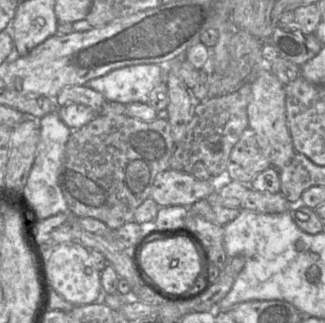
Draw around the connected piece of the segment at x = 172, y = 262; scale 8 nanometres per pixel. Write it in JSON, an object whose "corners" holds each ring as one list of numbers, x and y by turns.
{"corners":[[186,237,156,240,140,255,145,273,162,289,172,293,189,291,203,270,203,262]]}

